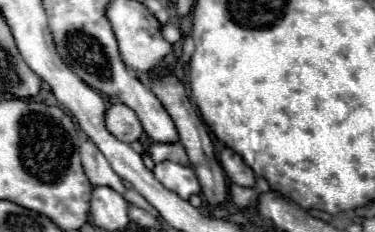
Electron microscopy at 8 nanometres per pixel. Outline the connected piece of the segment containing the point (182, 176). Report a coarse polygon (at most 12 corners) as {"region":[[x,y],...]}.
{"region":[[172,161],[156,163],[154,177],[170,191],[188,199],[200,193],[190,167]]}

